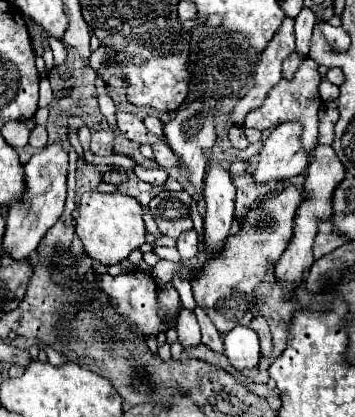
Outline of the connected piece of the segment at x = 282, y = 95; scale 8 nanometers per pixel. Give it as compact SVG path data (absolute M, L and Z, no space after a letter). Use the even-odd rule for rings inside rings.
M309 58L299 66L299 70L295 72L295 76L291 78L291 80L287 80L287 78L281 78L281 82L279 84L275 84L273 88L271 88L271 92L267 94L267 100L265 100L265 104L261 106L261 108L257 108L257 110L253 110L253 112L249 112L247 114L247 118L245 118L245 128L257 128L257 130L261 130L261 132L265 132L265 130L269 130L269 128L277 128L279 124L283 124L283 122L299 122L301 126L303 126L303 132L301 132L301 144L303 144L303 150L307 152L307 154L311 154L313 152L313 148L317 146L317 128L319 128L319 118L317 118L317 114L319 114L319 108L321 108L321 98L319 98L319 72L317 72L317 64L315 62L311 62ZM301 84L307 84L307 94L301 94L299 90L297 90L297 86L301 86Z

